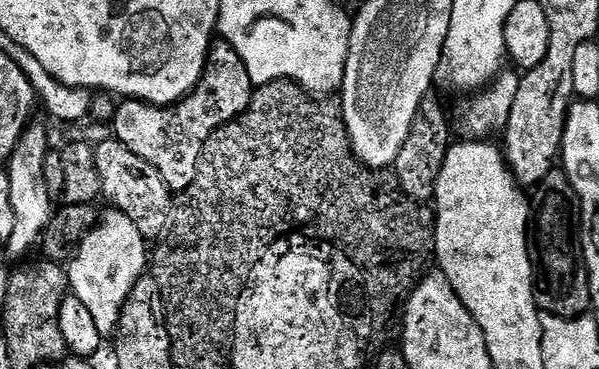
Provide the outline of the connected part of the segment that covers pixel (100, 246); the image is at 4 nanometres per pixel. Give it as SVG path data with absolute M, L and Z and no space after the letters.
M107 210L104 216L102 213L98 217L95 227L66 265L70 295L81 298L81 303L91 312L97 330L101 330L105 338L114 337L121 310L133 286L148 271L147 244L148 241L141 234L141 230L137 230L137 226L133 226L133 221L125 218L123 212Z

